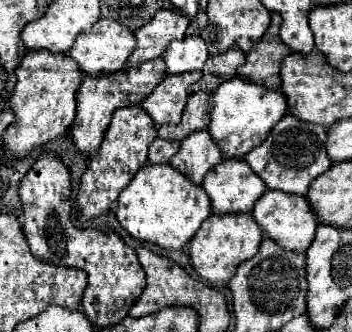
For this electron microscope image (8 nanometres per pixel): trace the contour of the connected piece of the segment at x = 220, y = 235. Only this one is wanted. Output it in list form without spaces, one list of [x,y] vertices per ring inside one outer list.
[[[210,215],[190,241],[190,263],[196,273],[210,283],[228,283],[236,275],[236,267],[254,257],[262,243],[262,229],[248,215]]]

